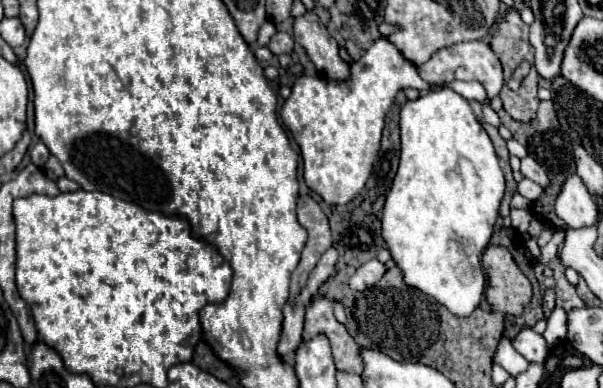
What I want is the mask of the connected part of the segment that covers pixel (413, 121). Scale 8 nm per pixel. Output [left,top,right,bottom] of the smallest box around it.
[382,88,506,316]

